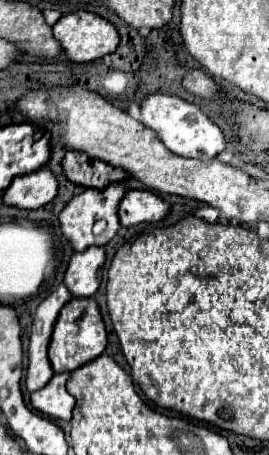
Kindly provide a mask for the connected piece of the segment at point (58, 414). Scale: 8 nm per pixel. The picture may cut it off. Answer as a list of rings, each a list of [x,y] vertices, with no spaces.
[[[68,373],[54,375],[46,387],[42,387],[40,391],[34,391],[30,395],[32,407],[54,419],[70,421],[72,409],[74,409],[74,399],[66,391],[66,381],[68,381]]]

